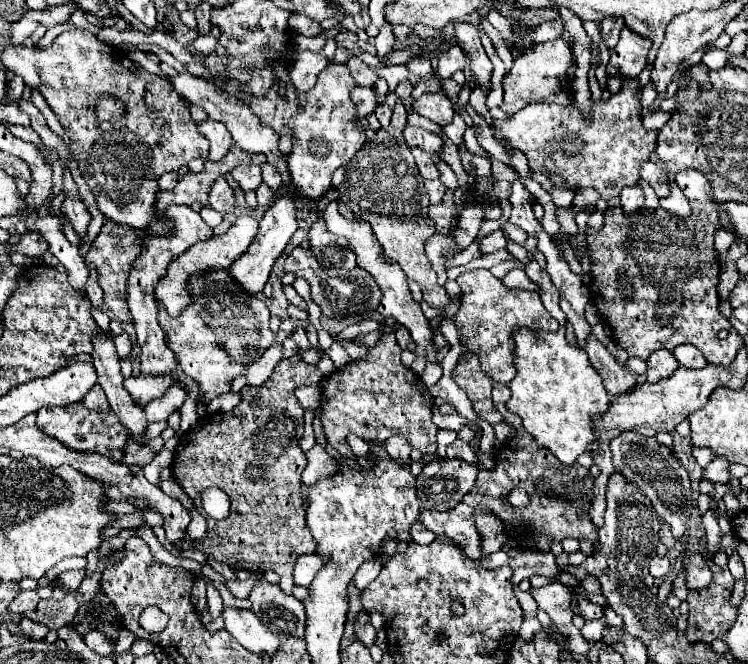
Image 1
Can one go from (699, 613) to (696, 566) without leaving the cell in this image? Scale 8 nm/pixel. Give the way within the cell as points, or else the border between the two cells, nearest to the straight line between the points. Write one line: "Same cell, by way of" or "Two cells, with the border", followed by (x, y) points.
Two cells, with the border (690, 590), (707, 589), (708, 585), (712, 584), (713, 571), (711, 570), (711, 566), (708, 565), (707, 560)

